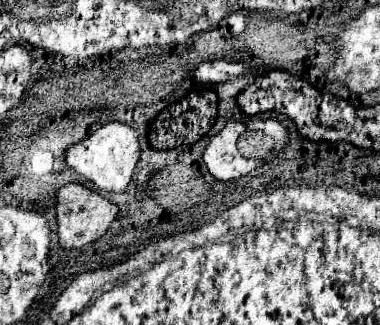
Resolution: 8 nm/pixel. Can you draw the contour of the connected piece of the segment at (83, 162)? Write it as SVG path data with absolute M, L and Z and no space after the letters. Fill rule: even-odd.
M107 123L95 133L91 133L87 139L81 143L73 145L67 149L65 163L81 173L87 181L91 181L95 187L103 191L113 191L121 193L127 189L127 185L133 179L133 171L141 159L141 143L139 143L139 133L137 129L123 125L123 123Z

